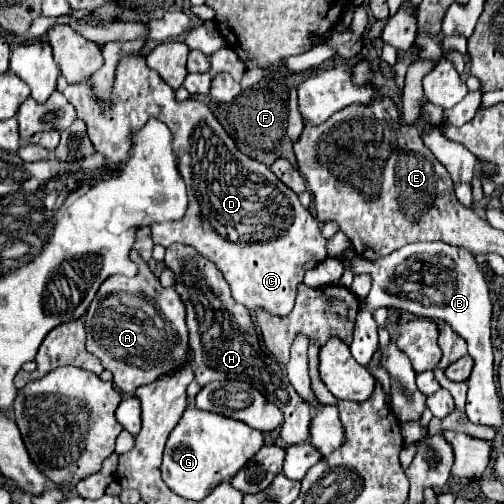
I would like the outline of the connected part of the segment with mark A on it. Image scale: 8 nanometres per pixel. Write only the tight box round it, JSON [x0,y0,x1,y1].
[84,250,188,394]

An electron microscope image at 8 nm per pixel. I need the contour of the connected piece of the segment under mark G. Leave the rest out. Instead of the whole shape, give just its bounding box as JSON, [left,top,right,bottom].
[162,408,264,500]

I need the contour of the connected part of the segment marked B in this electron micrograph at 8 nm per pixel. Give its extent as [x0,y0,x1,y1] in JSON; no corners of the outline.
[350,242,502,430]

